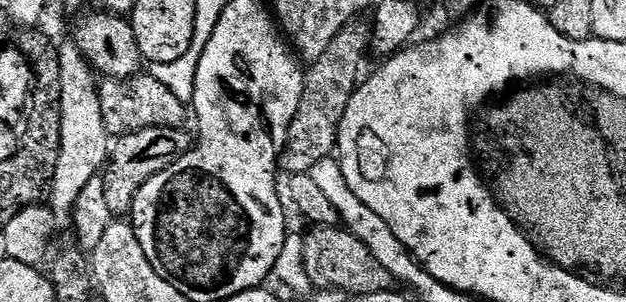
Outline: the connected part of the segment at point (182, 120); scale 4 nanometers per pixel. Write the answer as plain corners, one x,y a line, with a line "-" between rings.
140,72
135,78
125,80
106,80
101,83
98,91
100,96
100,108
104,116
106,133
111,136
121,136
140,132
144,128
176,128
183,129
187,125
187,103
176,100
164,84
160,84
157,78
151,78
149,73

